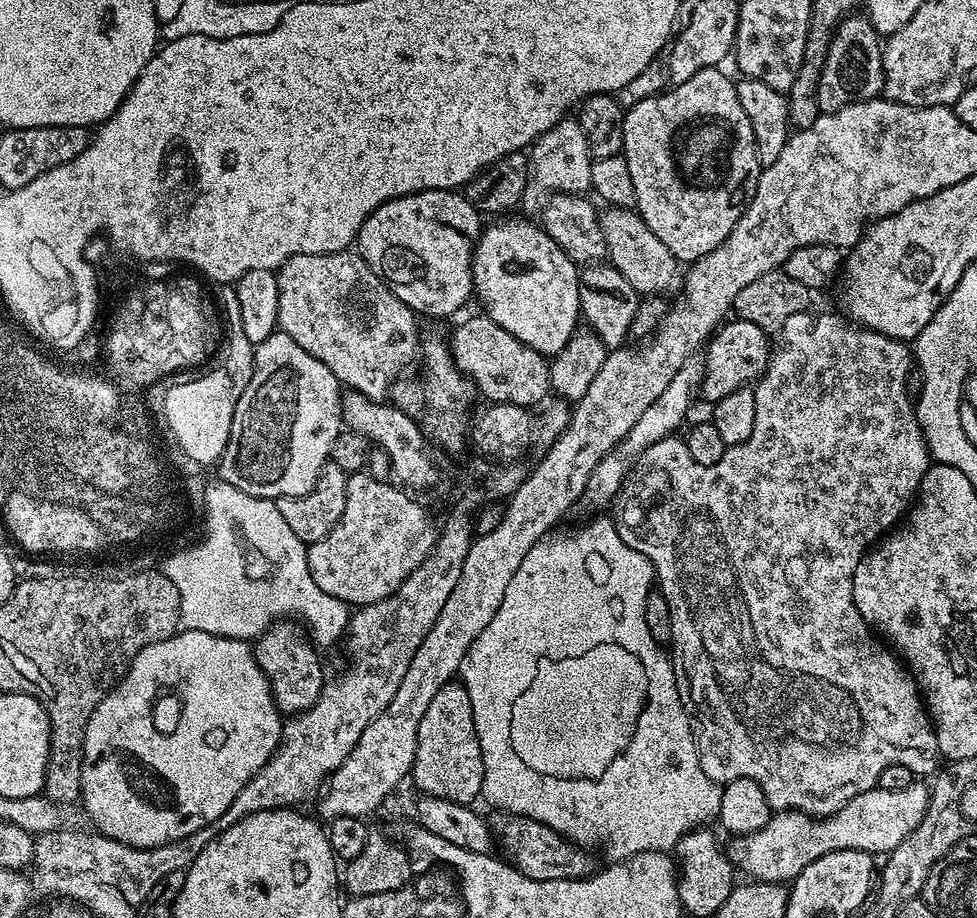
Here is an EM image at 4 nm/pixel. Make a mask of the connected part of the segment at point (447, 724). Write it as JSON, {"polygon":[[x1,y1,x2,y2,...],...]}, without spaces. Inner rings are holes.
{"polygon":[[449,682,434,694,422,723,418,726,418,742,410,773,411,783,416,783,417,793,446,798,450,802,475,805,484,791,484,763,482,762,482,746,478,746,478,734,474,730,474,706,470,706,470,694,466,694,463,684]]}

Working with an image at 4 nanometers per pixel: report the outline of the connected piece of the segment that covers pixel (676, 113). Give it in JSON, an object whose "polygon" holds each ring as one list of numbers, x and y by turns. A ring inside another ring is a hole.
{"polygon":[[719,67,698,70,698,74,694,74,694,78,689,78,687,82,682,82,682,86,669,88,667,92,661,92,659,96,642,98,624,114,625,138,622,155,626,166,630,166,630,178,634,181,635,211,639,212,646,226,650,226,650,230,654,230,656,237,666,245,666,250,670,250,670,254,674,254,674,258,681,262,691,262,702,258,710,254,710,250,726,242,730,230,734,230,738,218,742,218,742,214,748,209,748,203,752,201,752,195,758,186,758,178,762,171,754,146,754,130,750,130,750,118,746,118,746,110,742,110,742,102,738,102,733,77,730,78,720,71,724,70]]}

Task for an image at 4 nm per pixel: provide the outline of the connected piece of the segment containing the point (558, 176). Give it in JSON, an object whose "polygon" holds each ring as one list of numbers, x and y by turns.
{"polygon":[[565,118,550,130,546,130,546,134,539,136,530,145,527,157,534,182,529,183,527,190,524,191,522,204,523,207,528,207,532,214,539,213,546,199,545,194,558,192,584,194,592,187,590,170,594,157,587,136,576,118]]}

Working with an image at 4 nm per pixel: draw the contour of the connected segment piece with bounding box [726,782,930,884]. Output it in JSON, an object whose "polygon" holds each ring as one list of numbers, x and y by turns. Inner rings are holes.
{"polygon":[[913,782,904,790,886,790,880,787,866,790,866,794,858,794,858,798,850,798,850,802,832,816,817,818,808,816,805,812,776,812,770,818,770,822,762,826,762,830,735,837,731,841,733,844,727,845,726,848,728,859,741,873,744,871,748,875,745,877,753,881,767,880,770,884,778,884,795,880,798,874,802,874,802,870,806,870,806,866,810,866,810,862,822,858,822,854,830,854,838,850,862,850,873,854,879,852,887,854,922,822,928,808,929,793,930,788,927,783]]}

